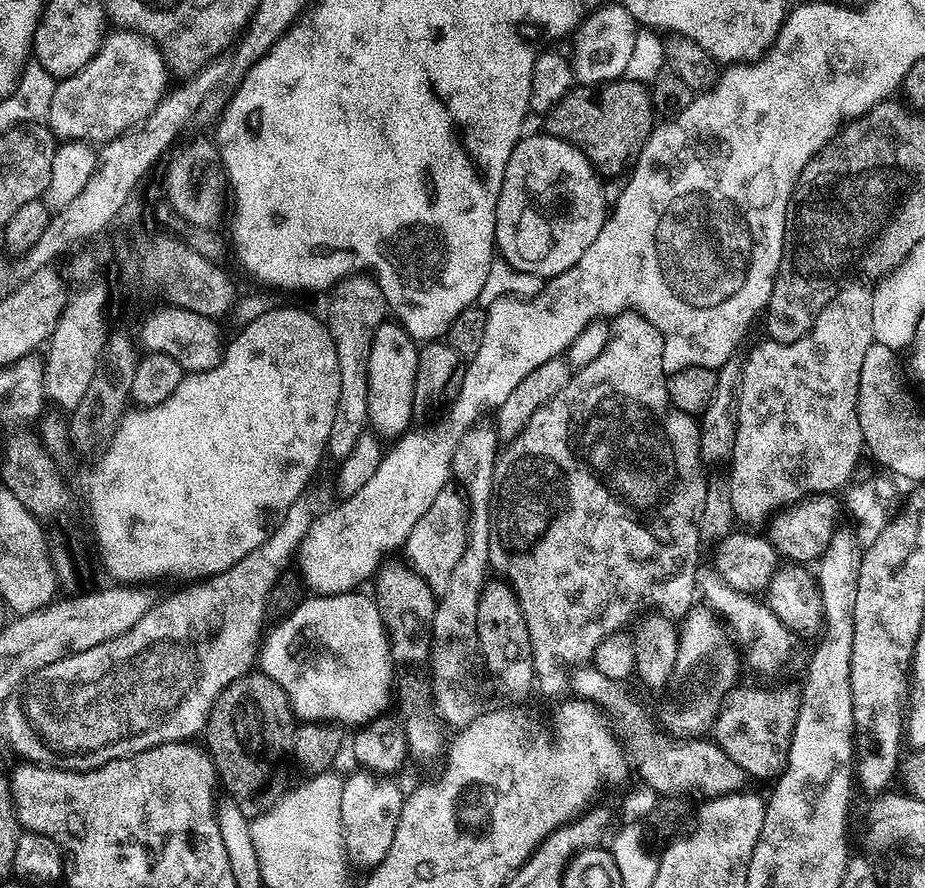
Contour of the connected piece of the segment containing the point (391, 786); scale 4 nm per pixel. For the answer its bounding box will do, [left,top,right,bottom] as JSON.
[340,770,406,866]

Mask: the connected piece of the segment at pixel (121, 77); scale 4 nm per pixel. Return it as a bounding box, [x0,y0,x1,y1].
[46,31,170,141]

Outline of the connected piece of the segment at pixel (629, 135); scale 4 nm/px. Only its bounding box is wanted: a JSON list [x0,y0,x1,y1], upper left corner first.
[546,78,658,178]

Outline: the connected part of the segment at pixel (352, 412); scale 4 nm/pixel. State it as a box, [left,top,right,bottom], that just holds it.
[326,274,390,462]

